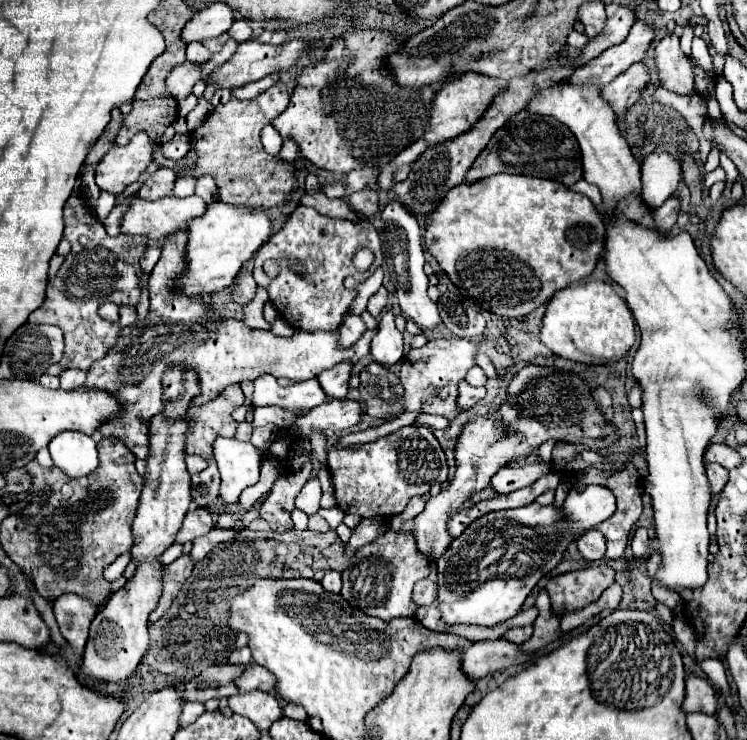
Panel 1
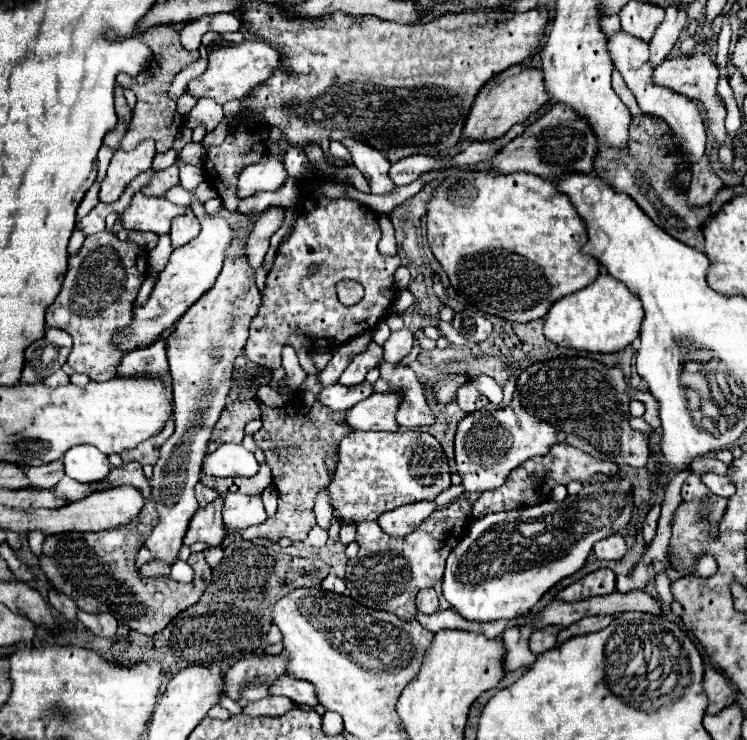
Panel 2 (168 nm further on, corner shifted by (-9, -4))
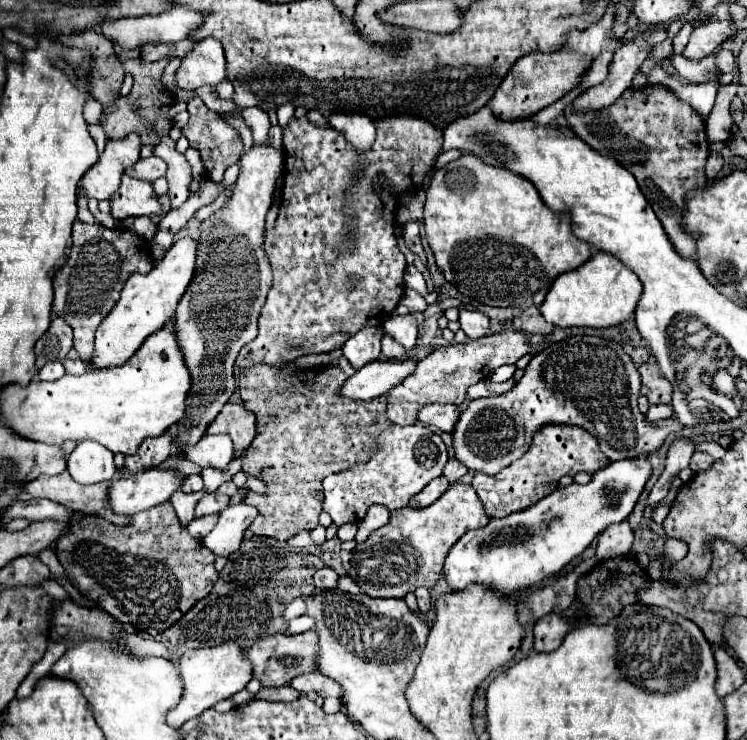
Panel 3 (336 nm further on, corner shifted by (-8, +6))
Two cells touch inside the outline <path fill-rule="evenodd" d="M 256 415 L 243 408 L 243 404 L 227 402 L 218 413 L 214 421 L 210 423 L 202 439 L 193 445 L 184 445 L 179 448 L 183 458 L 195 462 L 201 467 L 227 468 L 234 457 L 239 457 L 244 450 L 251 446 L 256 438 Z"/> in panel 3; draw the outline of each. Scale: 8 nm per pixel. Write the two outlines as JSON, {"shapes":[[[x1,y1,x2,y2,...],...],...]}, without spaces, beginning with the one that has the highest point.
{"shapes":[[[227,402,210,423,206,434,227,434,234,443,235,457,251,446,256,438,256,415,243,408,243,404]],[[204,434,200,441,193,445,179,448,183,458,195,462,201,467,227,468,235,457,234,443,227,434]]]}

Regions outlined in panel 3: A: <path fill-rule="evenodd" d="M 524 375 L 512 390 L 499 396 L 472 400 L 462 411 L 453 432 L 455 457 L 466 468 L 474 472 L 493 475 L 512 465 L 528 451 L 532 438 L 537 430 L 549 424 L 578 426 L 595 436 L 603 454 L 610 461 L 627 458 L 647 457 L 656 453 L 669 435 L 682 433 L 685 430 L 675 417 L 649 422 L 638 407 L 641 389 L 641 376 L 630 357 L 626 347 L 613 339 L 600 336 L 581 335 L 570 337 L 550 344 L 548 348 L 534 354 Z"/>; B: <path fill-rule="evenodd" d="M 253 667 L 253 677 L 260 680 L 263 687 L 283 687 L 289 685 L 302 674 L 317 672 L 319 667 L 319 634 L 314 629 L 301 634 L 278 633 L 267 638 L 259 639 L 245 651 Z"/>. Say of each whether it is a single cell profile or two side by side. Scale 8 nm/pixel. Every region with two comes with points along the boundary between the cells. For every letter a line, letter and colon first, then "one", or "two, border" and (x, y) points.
A: one
B: one

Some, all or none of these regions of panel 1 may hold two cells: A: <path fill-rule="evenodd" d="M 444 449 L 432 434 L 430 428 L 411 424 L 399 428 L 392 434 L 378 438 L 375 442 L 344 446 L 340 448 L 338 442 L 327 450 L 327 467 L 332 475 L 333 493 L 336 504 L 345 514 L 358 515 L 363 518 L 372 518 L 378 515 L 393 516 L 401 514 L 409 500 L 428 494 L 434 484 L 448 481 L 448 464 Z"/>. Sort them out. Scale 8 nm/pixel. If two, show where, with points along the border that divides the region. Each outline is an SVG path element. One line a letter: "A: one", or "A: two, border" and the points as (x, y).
A: one

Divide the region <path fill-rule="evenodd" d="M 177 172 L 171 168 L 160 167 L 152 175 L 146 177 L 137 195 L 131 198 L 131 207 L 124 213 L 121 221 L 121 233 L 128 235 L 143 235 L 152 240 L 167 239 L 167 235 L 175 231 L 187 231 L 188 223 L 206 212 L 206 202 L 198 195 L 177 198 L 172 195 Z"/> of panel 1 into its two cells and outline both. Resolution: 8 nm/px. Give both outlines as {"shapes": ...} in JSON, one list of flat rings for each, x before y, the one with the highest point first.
{"shapes":[[[160,167,152,175,146,177,137,196,144,200,155,201,171,196,175,186,177,172,171,168]],[[137,195,131,198,131,207,124,213,121,221,121,233,128,235,143,235,152,240,167,239,167,235,174,234,175,231,187,231,188,223,197,219,206,212,206,202,198,195,177,198,167,196,163,199,149,201,139,198]]]}

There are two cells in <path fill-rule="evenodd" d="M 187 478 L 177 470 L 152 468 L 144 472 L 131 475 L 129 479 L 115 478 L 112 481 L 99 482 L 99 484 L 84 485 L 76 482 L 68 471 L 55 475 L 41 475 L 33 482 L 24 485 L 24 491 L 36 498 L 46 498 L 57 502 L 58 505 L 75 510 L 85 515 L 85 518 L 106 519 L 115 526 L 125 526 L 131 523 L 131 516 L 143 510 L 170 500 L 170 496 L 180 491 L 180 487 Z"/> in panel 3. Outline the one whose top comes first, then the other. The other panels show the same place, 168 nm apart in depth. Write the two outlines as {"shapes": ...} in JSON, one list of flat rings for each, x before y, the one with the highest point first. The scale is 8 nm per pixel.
{"shapes":[[[152,468,144,472,131,475,129,479,112,479,109,488,108,505,111,506,114,513,132,516,143,510,149,510,154,506,163,504,170,500,170,496,180,491,180,487,187,478,184,474,180,474,177,470,168,470]],[[68,471,55,475,41,475,35,478,33,482,24,485,24,491,36,498,46,498,57,502,58,505,75,510,85,515,85,518,106,519,114,523,115,526,125,526,131,523,131,516,114,513,111,506,108,505,109,488,111,481,99,482,99,484,84,485,76,482,70,476]]]}

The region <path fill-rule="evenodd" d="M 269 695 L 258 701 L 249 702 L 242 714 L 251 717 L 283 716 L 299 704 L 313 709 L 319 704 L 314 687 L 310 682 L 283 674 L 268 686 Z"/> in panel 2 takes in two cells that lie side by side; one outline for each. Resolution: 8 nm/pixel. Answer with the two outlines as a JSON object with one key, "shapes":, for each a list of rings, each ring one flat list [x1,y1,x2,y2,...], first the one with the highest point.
{"shapes":[[[283,674,275,679,270,686,268,686,269,695,286,696,293,701,296,706,304,704,313,709,319,704,314,687,310,682,299,680,294,676]],[[267,695,267,697,258,701,247,703,242,708,242,714,251,717,276,717,283,716,294,707,296,707,296,704,286,696]]]}

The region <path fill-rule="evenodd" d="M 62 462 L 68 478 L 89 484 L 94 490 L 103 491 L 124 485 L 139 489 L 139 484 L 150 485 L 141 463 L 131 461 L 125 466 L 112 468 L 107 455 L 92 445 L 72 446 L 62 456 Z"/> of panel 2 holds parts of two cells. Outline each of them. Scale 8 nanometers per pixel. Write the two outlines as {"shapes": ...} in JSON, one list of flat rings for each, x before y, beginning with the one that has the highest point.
{"shapes":[[[92,445,72,446,62,456,62,462,65,475,82,484,103,480,112,470,107,455]],[[131,461,125,463,125,466,112,468,109,471,109,475,103,480,89,483,89,487,100,491,124,485,139,489,141,487,139,484,145,484,145,487,149,487,150,479,146,478,141,463]]]}

